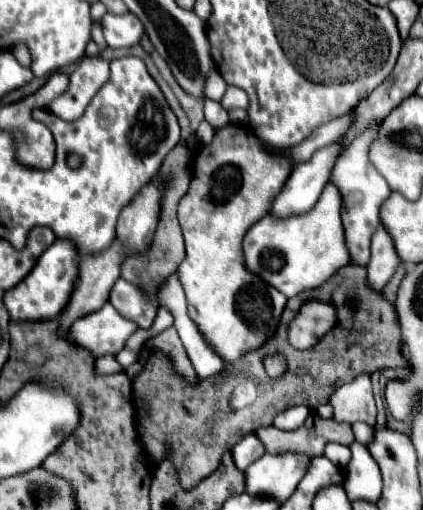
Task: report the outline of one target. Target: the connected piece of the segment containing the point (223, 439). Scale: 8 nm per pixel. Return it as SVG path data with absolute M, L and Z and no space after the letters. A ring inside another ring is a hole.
M347 265L339 273L335 273L321 287L303 291L301 295L287 301L287 307L281 315L277 333L269 337L259 349L251 351L251 361L245 357L239 363L227 363L223 377L203 379L201 385L189 385L177 375L173 363L163 353L151 353L151 359L145 363L143 373L133 379L133 395L135 399L145 399L151 407L151 417L143 417L137 413L137 431L145 449L155 461L165 459L167 447L171 447L169 455L179 469L179 479L183 489L197 485L201 479L209 477L217 467L225 451L247 435L247 431L267 427L273 423L273 417L291 405L307 405L309 409L317 409L325 405L333 391L343 383L355 379L355 375L363 371L381 371L387 367L407 367L407 359L401 353L401 327L397 319L395 307L377 295L367 285L367 269L361 265ZM305 301L325 301L335 305L339 311L347 315L355 315L355 323L339 323L335 331L327 333L315 347L307 351L297 351L289 343L285 343L285 329L299 313L299 307ZM359 315L367 315L363 327L359 329ZM349 331L359 331L361 335L349 335ZM333 333L341 335L341 343L333 339ZM349 337L347 343L343 343ZM267 353L281 353L287 357L287 373L281 379L271 379L263 369L263 357ZM245 377L253 381L253 393L245 393Z

